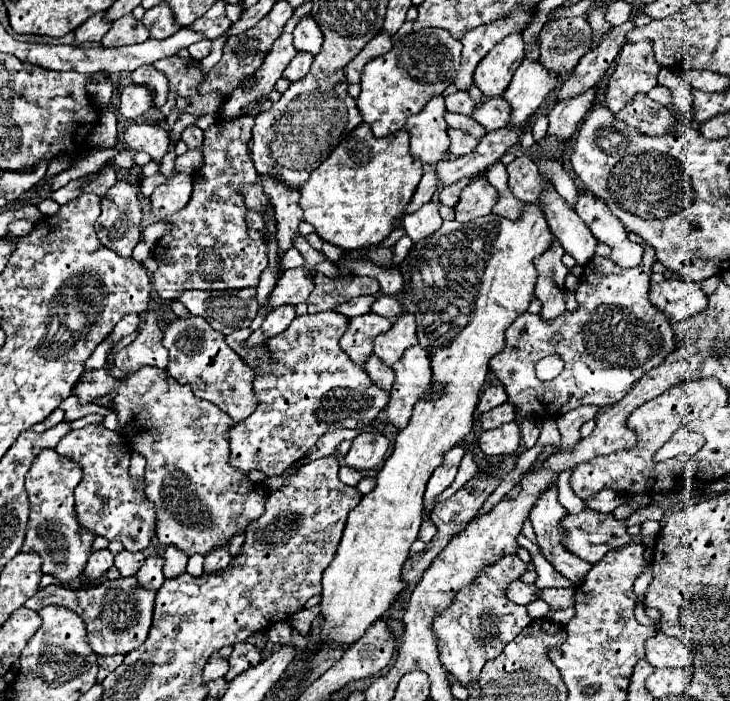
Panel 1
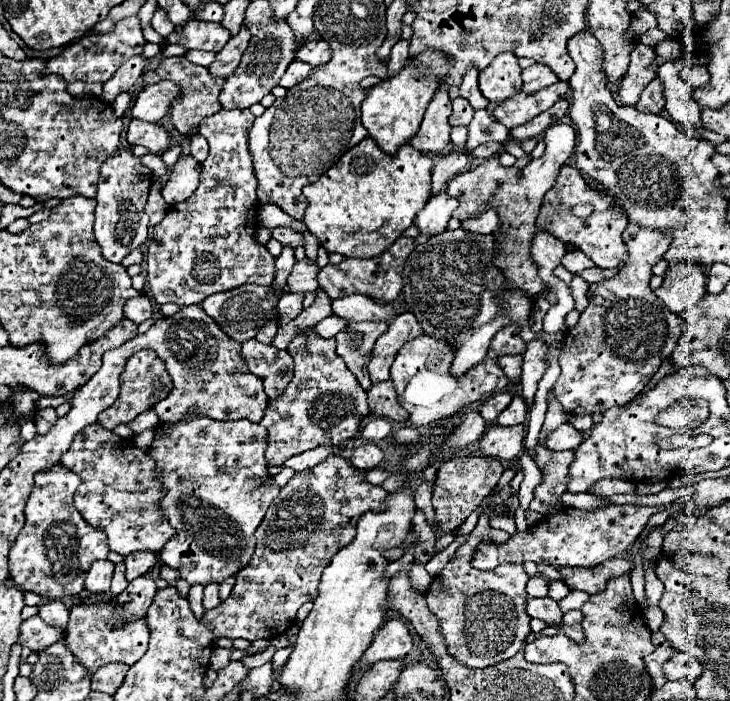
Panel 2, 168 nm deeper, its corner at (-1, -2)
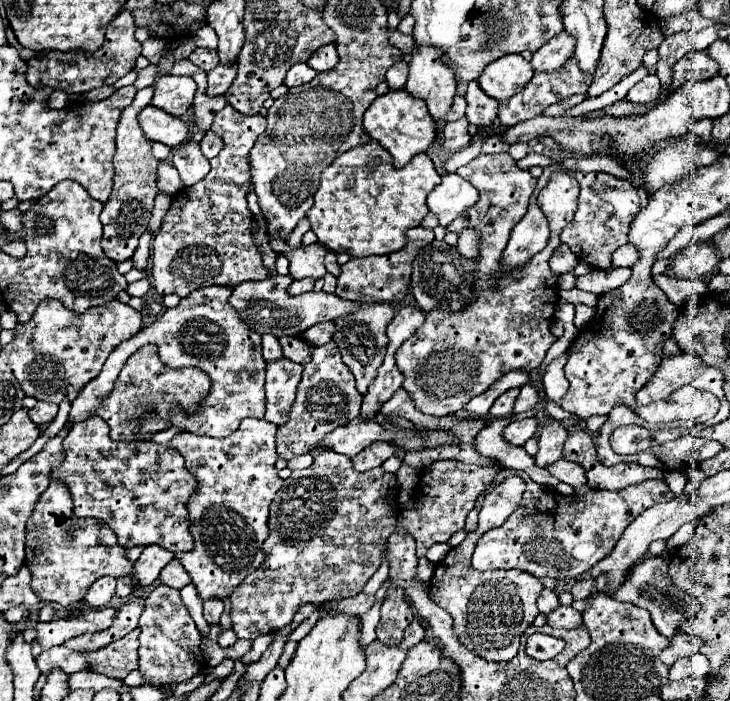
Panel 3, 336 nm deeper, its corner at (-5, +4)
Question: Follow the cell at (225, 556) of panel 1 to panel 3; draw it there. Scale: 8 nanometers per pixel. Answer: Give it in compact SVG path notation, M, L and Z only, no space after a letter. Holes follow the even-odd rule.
M209 599L209 601L203 603L203 615L205 615L205 619L207 619L209 625L219 625L221 613L223 613L223 601Z

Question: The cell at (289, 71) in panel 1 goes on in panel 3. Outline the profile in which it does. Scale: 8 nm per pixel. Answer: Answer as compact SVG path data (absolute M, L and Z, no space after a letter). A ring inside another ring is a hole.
M295 63L295 65L289 69L287 77L285 77L285 85L287 85L287 87L299 87L299 85L309 83L315 75L317 75L317 73L313 73L313 69L311 69L307 63Z

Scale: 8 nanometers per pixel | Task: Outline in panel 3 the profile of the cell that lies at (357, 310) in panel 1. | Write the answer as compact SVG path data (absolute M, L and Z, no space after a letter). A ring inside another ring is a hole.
M325 321L325 323L317 323L313 325L311 329L307 329L303 333L303 339L311 345L325 345L331 341L331 335L333 335L333 323L331 321Z

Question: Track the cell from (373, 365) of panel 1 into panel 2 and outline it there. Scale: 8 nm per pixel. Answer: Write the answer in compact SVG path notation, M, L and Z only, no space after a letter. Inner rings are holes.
M391 379L373 383L369 389L369 407L375 417L391 419L391 421L407 421L407 411L397 403L397 395Z

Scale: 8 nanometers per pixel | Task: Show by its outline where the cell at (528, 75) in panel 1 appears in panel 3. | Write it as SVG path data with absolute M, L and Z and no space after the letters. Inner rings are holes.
M563 31L533 53L531 65L535 71L545 71L545 73L555 71L573 55L573 49L575 49L573 37L569 37L569 33Z

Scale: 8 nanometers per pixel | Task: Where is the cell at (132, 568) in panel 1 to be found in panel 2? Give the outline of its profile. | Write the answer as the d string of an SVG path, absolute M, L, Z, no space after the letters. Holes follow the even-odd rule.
M137 551L137 553L129 553L125 557L125 575L127 575L127 581L133 581L141 575L145 575L153 565L157 563L157 555L151 553L151 551Z

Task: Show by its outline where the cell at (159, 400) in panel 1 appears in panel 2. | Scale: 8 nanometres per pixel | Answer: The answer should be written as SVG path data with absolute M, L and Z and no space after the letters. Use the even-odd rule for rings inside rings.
M189 411L181 423L159 423L155 427L155 439L149 447L149 455L153 455L157 465L155 475L165 489L159 505L171 527L177 531L177 535L165 543L159 557L161 563L177 569L189 585L207 585L211 581L221 583L249 563L255 549L253 533L259 527L271 501L279 495L277 483L267 473L267 463L263 457L265 445L265 427L247 419L213 421L207 415Z

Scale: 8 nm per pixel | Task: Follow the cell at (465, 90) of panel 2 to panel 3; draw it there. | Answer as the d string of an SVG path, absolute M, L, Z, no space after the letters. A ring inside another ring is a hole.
M477 81L469 83L465 99L467 99L467 119L469 119L469 123L477 125L479 129L491 127L493 121L495 121L495 117L497 117L497 105L499 103L495 99L487 97L481 91L481 87L479 87Z

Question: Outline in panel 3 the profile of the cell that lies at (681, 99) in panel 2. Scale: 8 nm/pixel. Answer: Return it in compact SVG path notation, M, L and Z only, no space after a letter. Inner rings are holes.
M699 119L699 121L693 123L693 131L695 131L705 143L711 141L711 129L713 129L713 121L711 121L711 119Z

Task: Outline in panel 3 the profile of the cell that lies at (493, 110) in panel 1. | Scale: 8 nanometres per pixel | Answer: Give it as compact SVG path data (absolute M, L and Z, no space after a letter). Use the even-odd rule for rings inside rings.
M571 57L571 61L565 61L565 65L557 71L553 71L553 73L535 73L533 79L529 81L529 85L525 85L525 89L521 93L513 95L505 103L499 103L499 115L497 115L499 123L501 123L501 127L513 127L521 121L533 119L537 115L541 115L549 105L559 103L565 97L571 97L575 93L587 93L589 85L591 85L591 75L581 73L581 69L577 65L577 59Z

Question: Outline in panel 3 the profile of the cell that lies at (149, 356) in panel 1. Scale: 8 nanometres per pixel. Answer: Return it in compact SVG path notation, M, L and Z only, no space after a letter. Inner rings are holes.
M143 345L127 359L113 391L103 399L95 415L99 415L111 427L109 435L113 441L151 441L155 433L171 427L171 409L179 407L189 415L197 413L201 401L209 393L209 385L211 381L205 371L197 367L185 367L183 371L169 369L161 363L157 345Z

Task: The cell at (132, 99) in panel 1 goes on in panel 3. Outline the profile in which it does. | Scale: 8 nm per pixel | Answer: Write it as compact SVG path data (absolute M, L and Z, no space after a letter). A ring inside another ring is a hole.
M163 75L155 83L155 95L151 105L181 117L191 107L195 91L197 91L197 83L191 77Z

